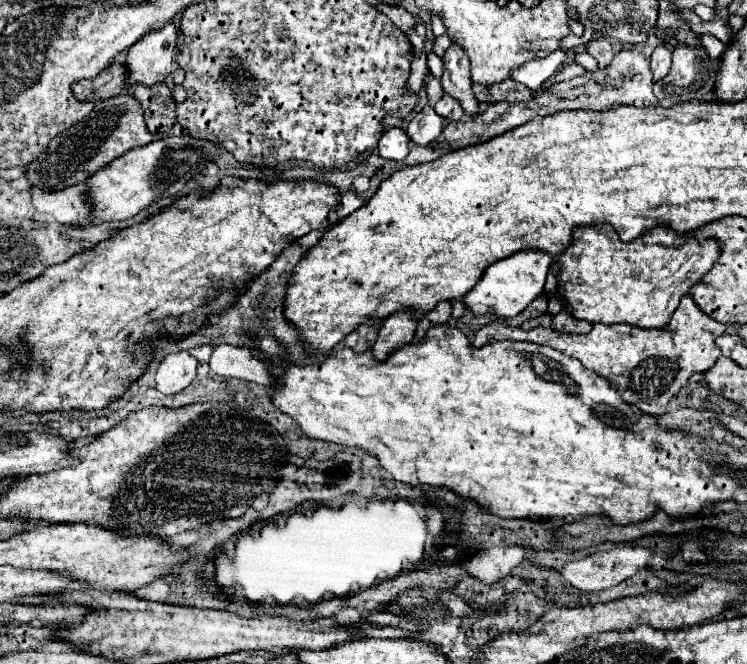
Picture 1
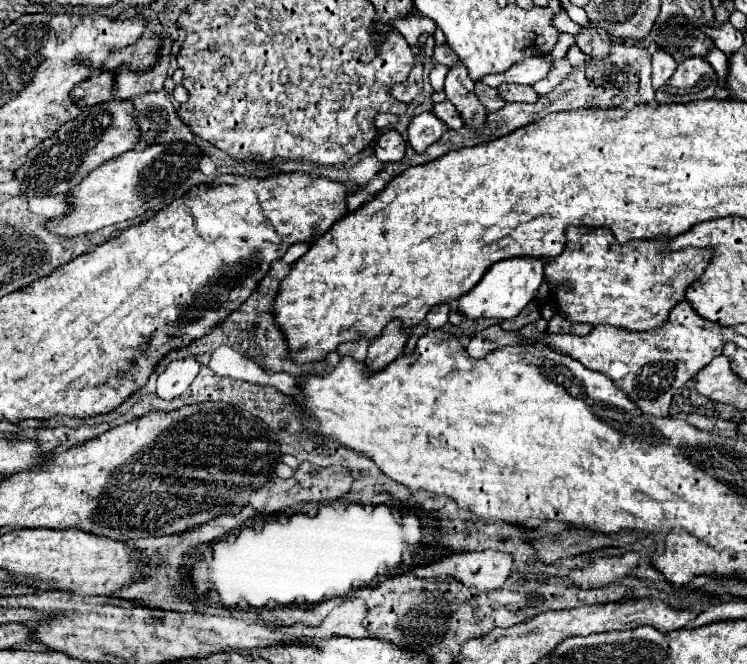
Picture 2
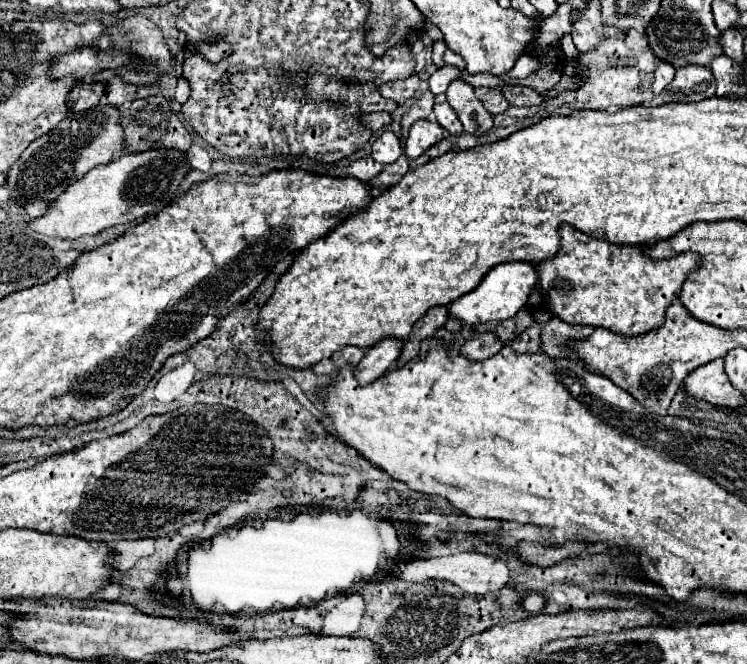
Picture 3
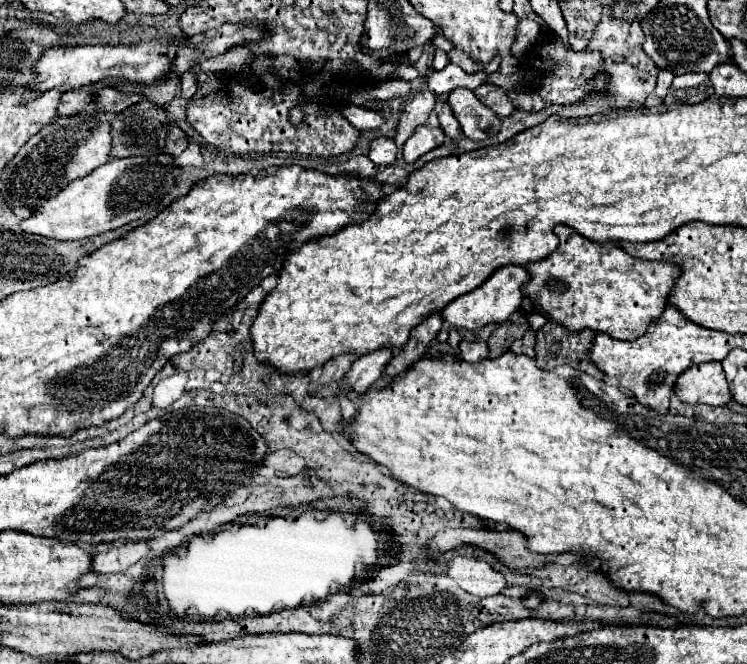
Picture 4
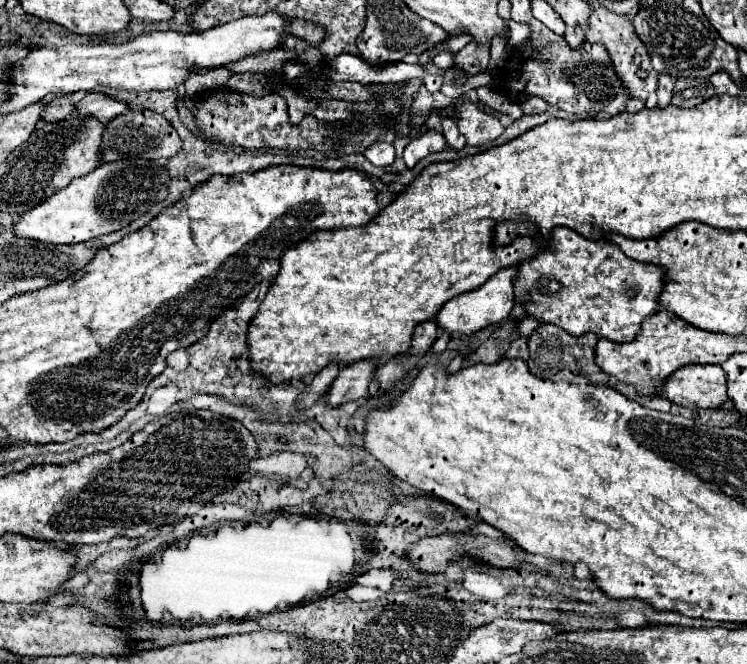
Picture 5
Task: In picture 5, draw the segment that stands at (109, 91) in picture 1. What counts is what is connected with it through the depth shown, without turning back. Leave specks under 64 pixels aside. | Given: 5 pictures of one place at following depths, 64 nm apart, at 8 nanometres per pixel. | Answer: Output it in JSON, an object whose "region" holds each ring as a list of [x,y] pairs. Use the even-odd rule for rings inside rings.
{"region":[[[62,94],[58,98],[50,98],[46,110],[44,110],[44,120],[46,122],[58,122],[68,118],[70,114],[76,112],[76,102],[72,94]]]}

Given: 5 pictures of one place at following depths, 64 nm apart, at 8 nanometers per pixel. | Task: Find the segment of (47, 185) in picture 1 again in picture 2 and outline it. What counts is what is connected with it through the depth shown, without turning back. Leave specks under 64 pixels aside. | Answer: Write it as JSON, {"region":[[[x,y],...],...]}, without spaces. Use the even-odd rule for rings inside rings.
{"region":[[[110,100],[104,104],[94,104],[74,122],[60,126],[52,138],[30,150],[28,162],[16,170],[16,178],[22,182],[22,194],[30,198],[40,194],[50,196],[68,192],[78,186],[94,168],[136,148],[136,144],[142,140],[142,132],[132,112],[134,104],[130,100]]]}

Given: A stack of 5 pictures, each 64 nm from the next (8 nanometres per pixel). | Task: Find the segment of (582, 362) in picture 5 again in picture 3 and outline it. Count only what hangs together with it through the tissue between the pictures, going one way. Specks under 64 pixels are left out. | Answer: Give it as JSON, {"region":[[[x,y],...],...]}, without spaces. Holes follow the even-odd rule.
{"region":[[[550,318],[548,324],[544,324],[542,328],[542,348],[550,358],[570,358],[570,360],[578,360],[576,354],[572,354],[566,346],[568,340],[580,340],[586,338],[594,332],[592,326],[574,326],[568,324],[560,318]]]}

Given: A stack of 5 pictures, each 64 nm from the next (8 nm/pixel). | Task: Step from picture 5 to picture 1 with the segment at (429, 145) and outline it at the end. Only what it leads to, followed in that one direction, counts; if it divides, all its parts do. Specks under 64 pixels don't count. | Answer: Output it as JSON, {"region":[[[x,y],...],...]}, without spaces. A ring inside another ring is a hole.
{"region":[[[426,104],[408,124],[408,136],[416,142],[416,144],[428,144],[432,142],[444,128],[442,118],[434,112],[434,108],[430,104]]]}

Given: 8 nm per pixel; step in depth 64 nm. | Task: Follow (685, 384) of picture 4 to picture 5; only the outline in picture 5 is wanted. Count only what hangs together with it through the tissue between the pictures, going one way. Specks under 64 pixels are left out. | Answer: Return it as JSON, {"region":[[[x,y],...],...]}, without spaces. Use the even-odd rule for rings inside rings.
{"region":[[[691,364],[672,374],[664,398],[686,408],[718,408],[726,396],[726,374],[718,364]]]}

